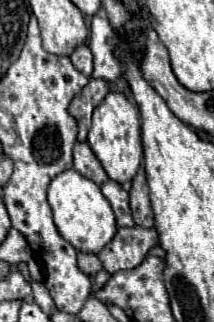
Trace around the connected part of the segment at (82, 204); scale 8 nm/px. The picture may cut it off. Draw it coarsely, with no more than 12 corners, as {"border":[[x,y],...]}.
{"border":[[77,170],[57,174],[47,196],[55,226],[79,252],[115,236],[111,204]]}

